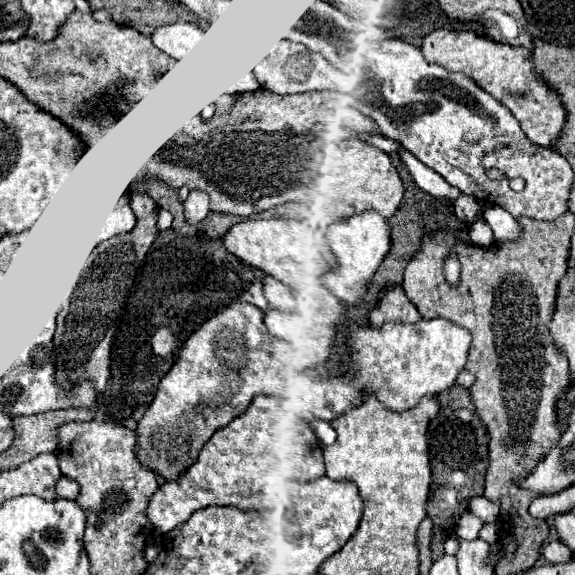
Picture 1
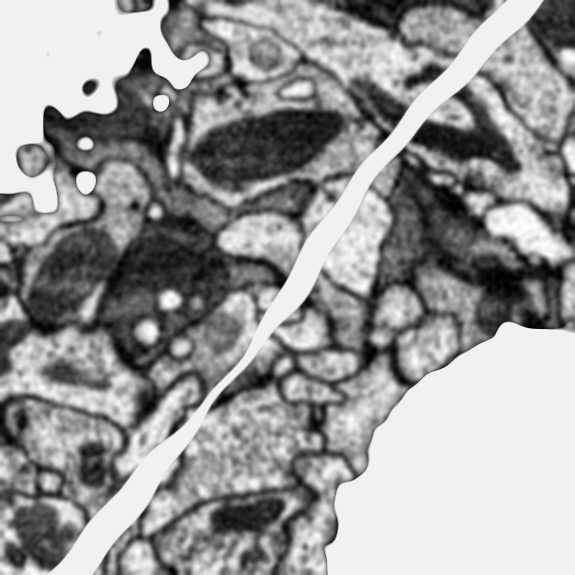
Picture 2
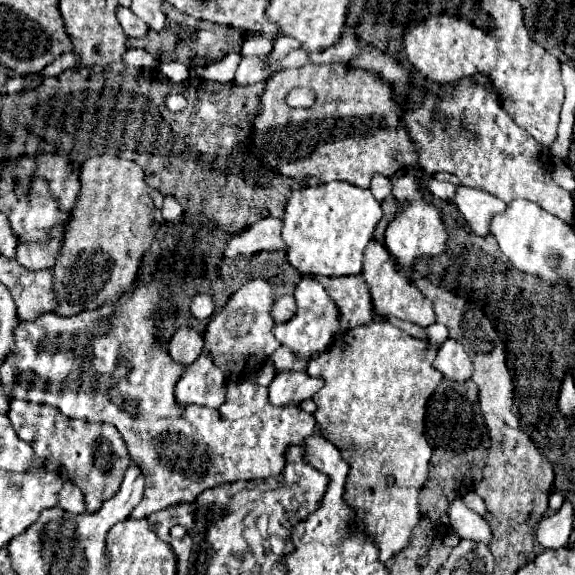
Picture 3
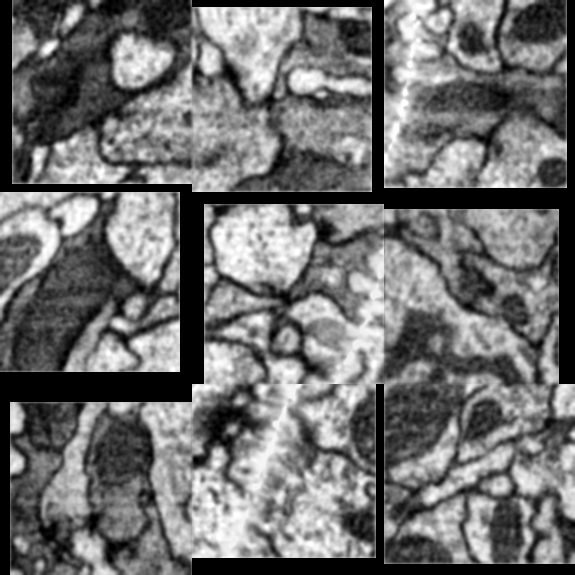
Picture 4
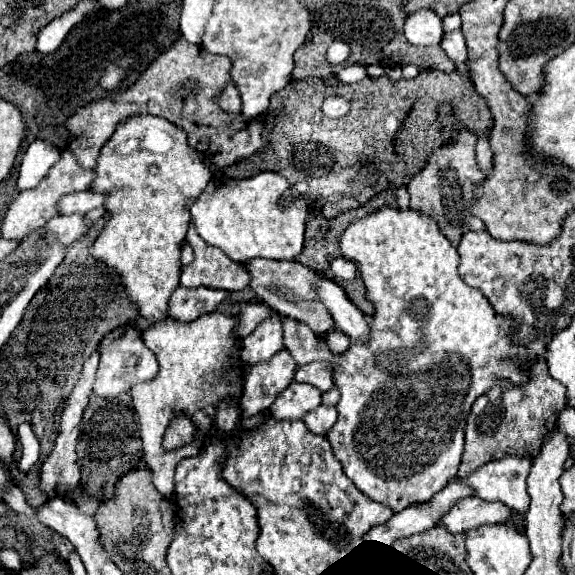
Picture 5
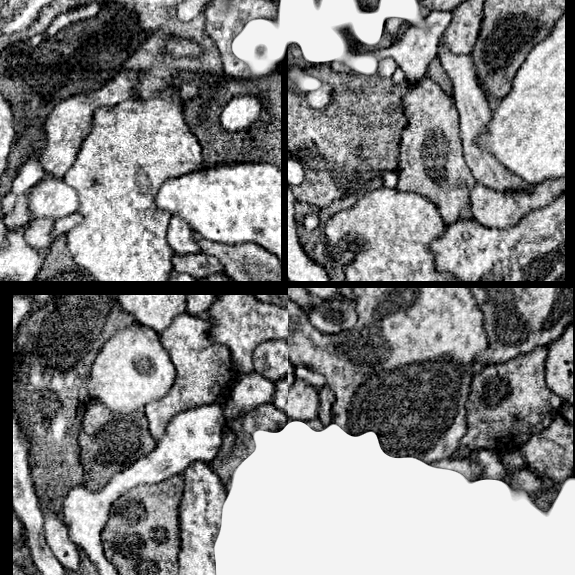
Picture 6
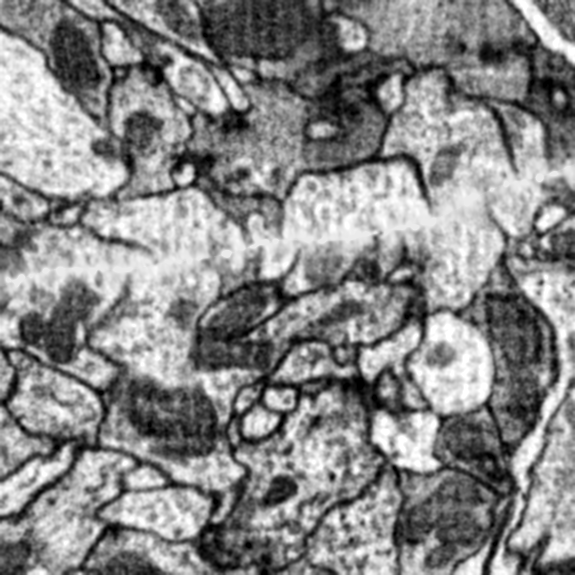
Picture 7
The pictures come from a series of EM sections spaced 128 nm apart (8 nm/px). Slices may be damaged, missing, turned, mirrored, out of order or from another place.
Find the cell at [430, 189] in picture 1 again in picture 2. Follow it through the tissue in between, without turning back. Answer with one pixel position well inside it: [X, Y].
[443, 181]

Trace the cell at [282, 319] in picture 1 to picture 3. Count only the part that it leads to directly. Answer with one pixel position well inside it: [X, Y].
[317, 321]

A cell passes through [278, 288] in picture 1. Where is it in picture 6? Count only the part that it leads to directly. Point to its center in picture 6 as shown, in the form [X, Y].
[275, 360]

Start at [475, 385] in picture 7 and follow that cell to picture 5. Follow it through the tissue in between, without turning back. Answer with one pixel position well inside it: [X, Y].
[125, 360]

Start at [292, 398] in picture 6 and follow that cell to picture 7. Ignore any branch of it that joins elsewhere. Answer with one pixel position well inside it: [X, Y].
[257, 424]

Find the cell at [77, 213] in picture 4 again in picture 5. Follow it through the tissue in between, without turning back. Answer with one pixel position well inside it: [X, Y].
[66, 229]

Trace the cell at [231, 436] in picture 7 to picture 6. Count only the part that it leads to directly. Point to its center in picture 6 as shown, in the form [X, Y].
[326, 398]

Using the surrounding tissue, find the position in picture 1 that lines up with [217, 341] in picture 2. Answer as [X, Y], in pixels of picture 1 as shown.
[237, 348]

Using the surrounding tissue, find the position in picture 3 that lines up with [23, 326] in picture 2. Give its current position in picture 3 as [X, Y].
[38, 339]

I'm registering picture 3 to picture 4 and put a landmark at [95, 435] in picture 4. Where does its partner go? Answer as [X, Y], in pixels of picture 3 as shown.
[486, 408]

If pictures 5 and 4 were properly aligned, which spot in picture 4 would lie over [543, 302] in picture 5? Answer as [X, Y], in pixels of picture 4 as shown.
[529, 311]

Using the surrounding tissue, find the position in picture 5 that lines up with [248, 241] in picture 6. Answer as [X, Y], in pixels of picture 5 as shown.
[255, 248]

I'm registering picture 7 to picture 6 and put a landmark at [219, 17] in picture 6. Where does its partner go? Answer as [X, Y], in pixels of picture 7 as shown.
[355, 22]

